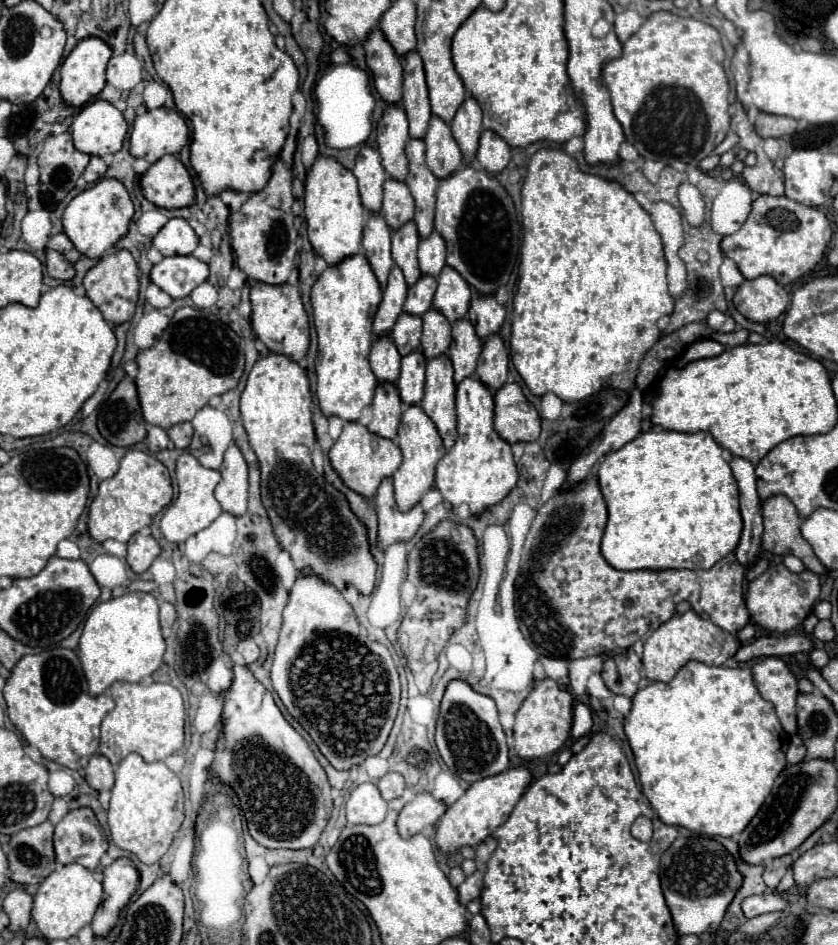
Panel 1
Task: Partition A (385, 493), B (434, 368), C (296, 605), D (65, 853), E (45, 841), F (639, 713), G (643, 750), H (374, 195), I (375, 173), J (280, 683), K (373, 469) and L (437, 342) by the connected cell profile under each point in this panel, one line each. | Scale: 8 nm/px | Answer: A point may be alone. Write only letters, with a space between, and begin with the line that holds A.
A
B
C J
D
E
F G
H I
K
L

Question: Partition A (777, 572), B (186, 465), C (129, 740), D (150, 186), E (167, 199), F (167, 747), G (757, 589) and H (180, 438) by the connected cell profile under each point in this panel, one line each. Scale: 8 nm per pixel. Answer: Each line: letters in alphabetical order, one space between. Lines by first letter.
A G
B
C F
D E
H

